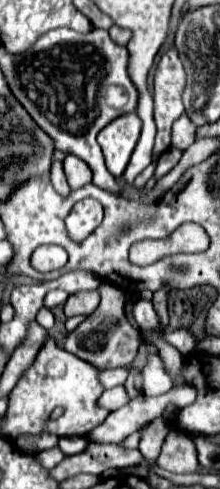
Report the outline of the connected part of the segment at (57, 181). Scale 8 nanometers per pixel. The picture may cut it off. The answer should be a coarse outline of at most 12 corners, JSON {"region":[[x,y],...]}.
{"region":[[53,161],[51,181],[61,197],[69,195],[63,163]]}

